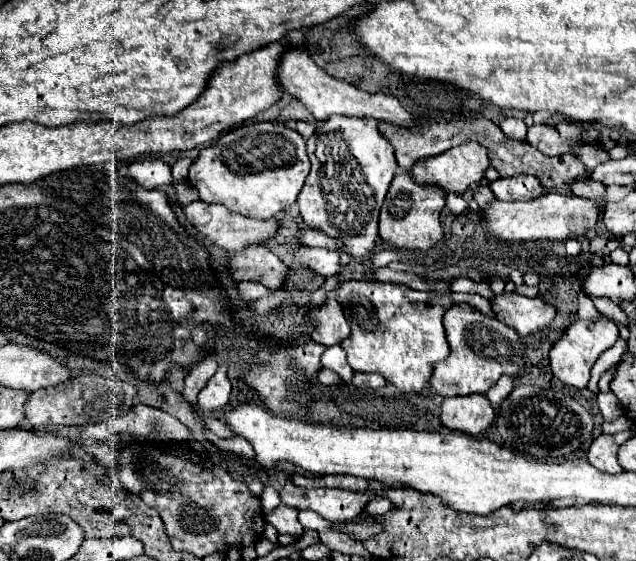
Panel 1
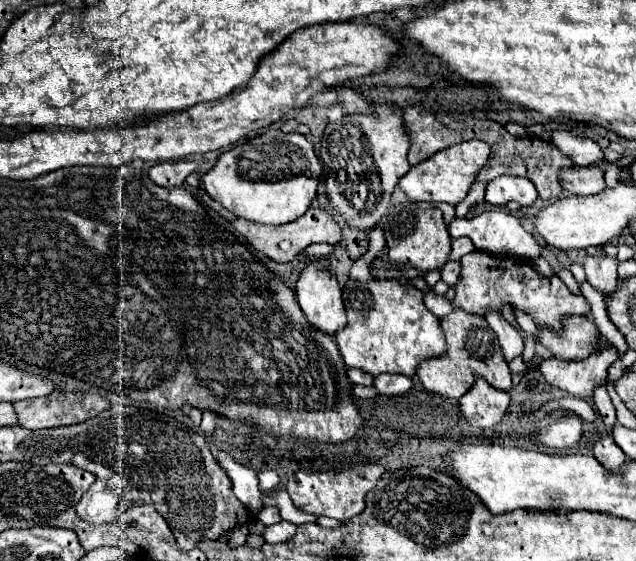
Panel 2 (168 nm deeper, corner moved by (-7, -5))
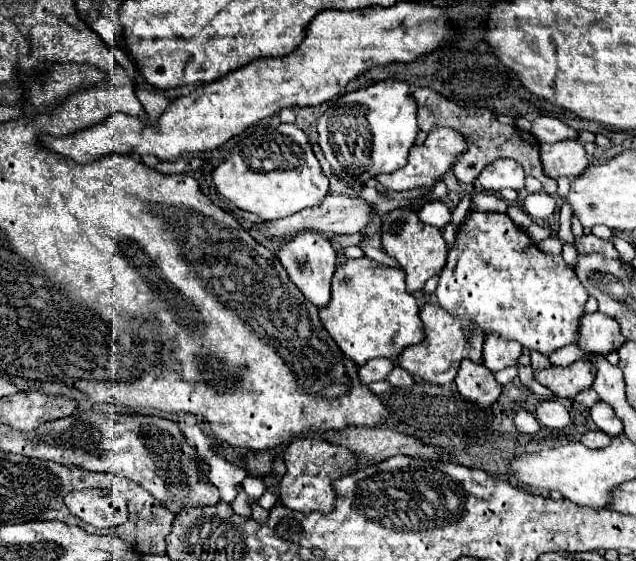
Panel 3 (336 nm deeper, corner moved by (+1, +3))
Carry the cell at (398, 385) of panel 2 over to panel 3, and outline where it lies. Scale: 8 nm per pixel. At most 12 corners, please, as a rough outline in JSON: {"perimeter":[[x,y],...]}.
{"perimeter":[[400,366],[388,376],[388,382],[400,388],[414,384],[414,378]]}

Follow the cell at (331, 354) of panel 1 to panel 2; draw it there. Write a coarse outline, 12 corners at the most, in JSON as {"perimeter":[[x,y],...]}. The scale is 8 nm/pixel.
{"perimeter":[[346,368],[350,382],[370,386],[374,380],[368,372]]}

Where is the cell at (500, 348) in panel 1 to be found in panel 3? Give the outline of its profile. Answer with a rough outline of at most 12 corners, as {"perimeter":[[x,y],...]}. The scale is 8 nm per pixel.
{"perimeter":[[424,304],[426,338],[398,366],[432,384],[454,382],[464,358],[482,362],[484,332]]}

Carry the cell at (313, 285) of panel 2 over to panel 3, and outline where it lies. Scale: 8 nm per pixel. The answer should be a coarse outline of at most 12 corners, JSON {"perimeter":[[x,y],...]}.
{"perimeter":[[298,232],[276,250],[298,290],[330,300],[336,252],[320,232]]}

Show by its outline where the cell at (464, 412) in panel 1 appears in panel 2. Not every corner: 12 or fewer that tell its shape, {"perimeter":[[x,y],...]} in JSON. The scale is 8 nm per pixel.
{"perimeter":[[484,378],[460,398],[476,428],[500,424],[510,396]]}

